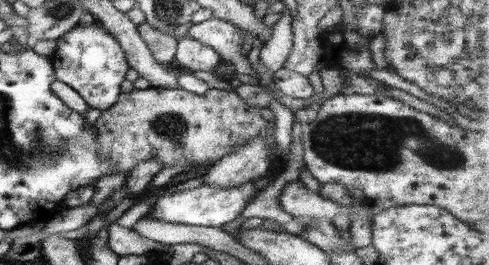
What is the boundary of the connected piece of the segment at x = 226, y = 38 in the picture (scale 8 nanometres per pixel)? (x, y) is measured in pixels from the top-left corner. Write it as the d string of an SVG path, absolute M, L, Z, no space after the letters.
M211 16L201 23L193 24L189 29L187 36L200 41L203 45L212 47L220 55L220 59L232 63L238 73L250 73L251 66L246 55L241 54L243 51L243 42L245 41L245 33L240 27L233 25L231 22Z

